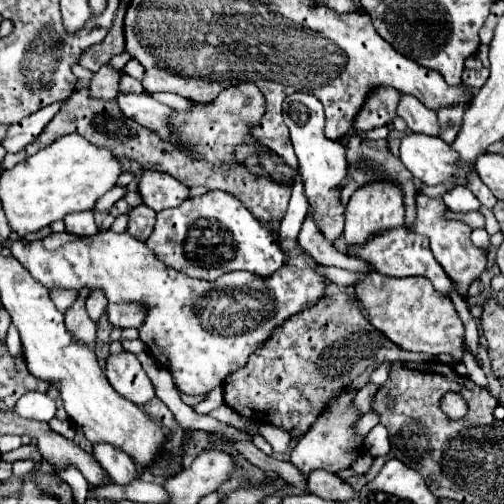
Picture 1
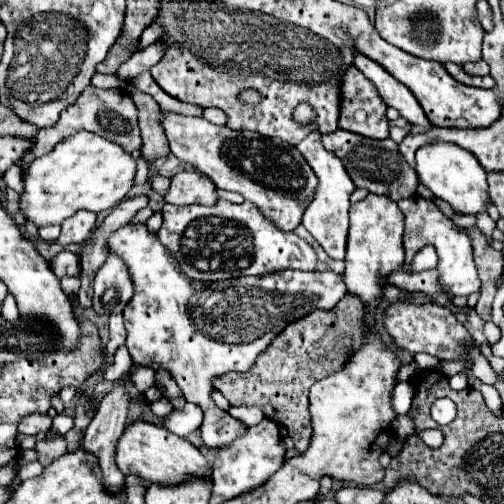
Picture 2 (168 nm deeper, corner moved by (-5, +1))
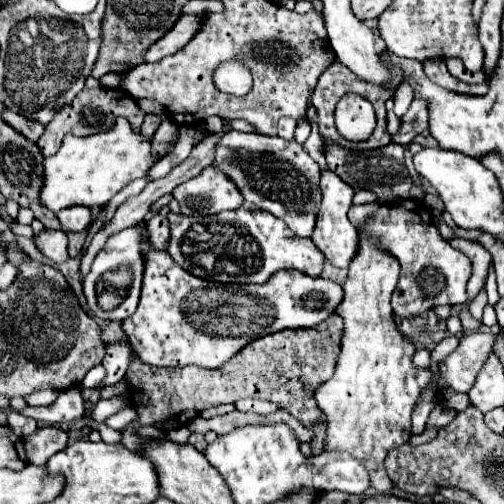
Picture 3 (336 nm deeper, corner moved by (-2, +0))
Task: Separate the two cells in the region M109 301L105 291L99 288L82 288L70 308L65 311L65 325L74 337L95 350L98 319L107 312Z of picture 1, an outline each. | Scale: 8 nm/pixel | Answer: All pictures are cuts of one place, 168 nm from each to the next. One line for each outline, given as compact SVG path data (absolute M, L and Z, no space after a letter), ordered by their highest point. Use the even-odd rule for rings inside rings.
M89 288L80 289L74 303L65 311L65 325L74 337L86 343L89 349L95 350L97 324L89 317L86 309L89 293L91 293Z
M99 288L91 290L86 302L86 309L89 317L97 322L98 319L107 312L109 301L105 291Z

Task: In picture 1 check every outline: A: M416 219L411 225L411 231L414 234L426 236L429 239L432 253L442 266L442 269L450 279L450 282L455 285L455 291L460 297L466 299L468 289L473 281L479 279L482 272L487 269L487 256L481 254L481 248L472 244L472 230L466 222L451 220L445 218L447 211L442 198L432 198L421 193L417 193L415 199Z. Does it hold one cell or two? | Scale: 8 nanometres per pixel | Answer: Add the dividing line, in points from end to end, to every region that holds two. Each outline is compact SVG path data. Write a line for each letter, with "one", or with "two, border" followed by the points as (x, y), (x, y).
A: one

